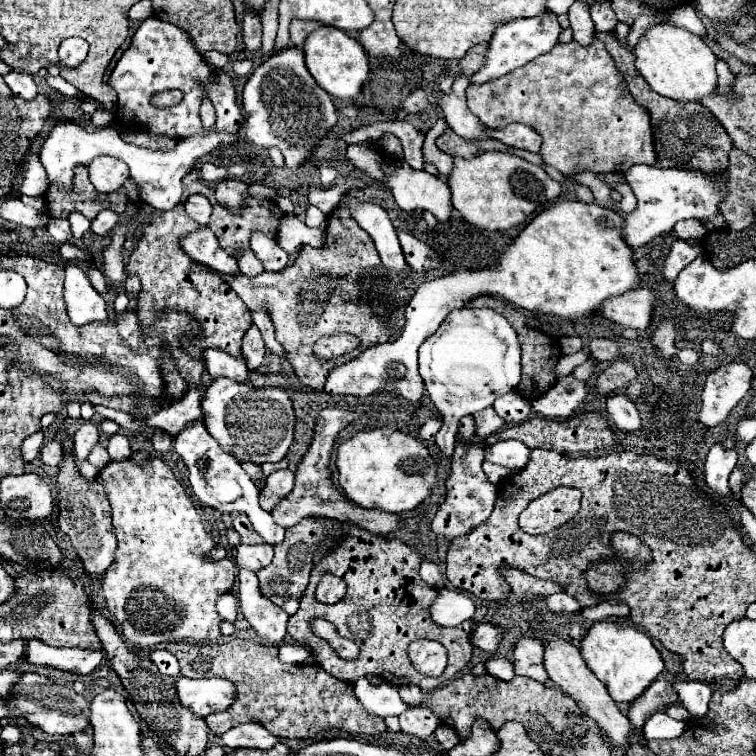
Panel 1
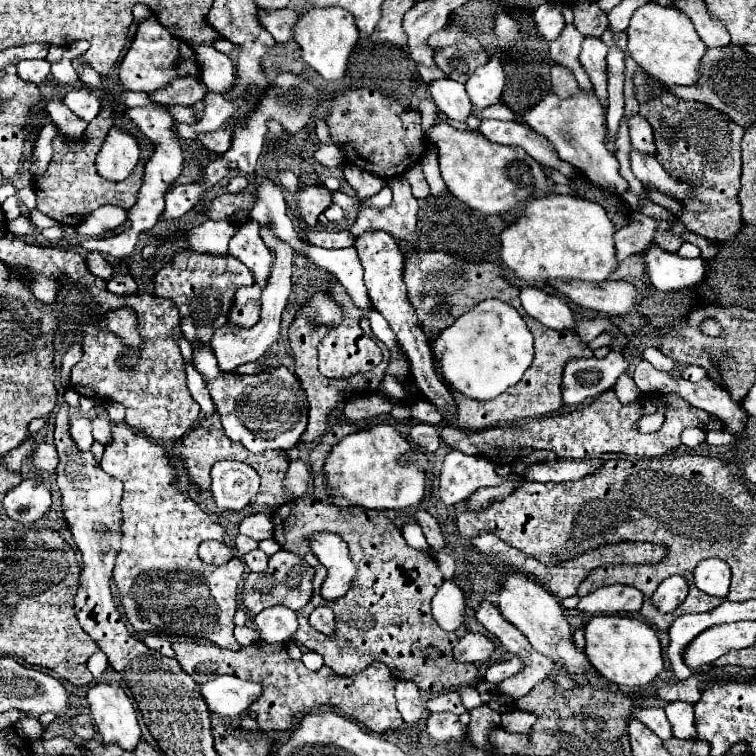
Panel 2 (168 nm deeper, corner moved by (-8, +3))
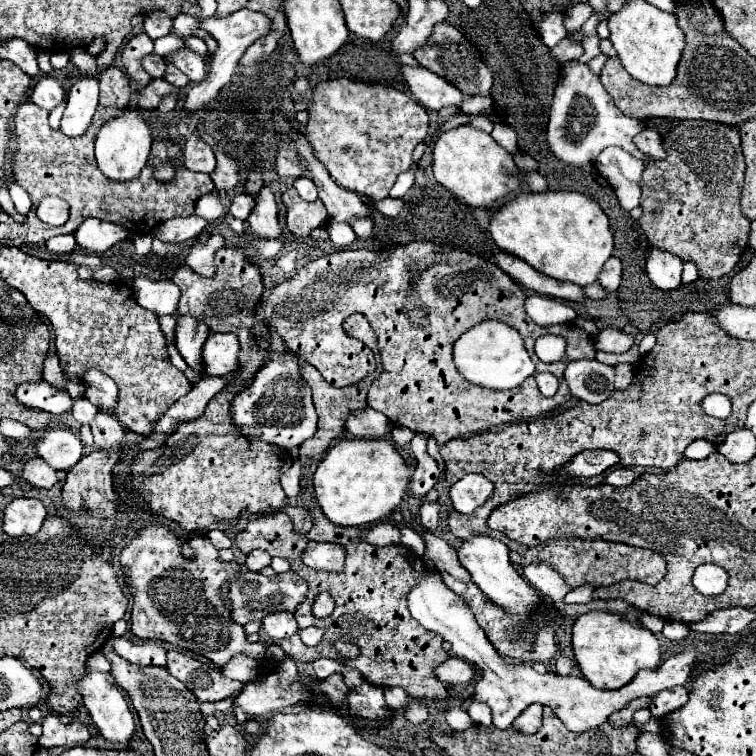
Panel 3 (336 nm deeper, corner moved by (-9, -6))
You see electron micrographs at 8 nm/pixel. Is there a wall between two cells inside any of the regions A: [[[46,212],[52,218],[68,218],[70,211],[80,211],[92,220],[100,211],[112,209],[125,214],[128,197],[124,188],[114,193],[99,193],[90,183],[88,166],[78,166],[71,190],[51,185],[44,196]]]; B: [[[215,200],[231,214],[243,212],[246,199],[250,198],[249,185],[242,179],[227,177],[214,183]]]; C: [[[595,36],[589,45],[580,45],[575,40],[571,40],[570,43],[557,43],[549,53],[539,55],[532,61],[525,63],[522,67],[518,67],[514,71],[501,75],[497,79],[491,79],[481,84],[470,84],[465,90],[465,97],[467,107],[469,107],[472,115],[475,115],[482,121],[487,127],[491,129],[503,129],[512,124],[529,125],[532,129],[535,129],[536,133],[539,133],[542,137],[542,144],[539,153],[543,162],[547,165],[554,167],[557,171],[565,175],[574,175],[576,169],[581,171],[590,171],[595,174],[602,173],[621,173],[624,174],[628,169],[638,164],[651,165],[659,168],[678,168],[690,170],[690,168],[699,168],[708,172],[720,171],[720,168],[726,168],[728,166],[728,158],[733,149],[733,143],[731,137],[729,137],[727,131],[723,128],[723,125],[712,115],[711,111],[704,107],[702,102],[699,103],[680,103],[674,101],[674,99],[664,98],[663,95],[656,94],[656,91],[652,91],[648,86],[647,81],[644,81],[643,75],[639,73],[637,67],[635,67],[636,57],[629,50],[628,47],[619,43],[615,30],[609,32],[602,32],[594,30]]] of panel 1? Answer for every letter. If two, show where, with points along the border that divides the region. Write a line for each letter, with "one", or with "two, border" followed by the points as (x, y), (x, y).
A: one
B: one
C: two, border (594, 37), (601, 41), (614, 61), (629, 93), (650, 112), (657, 156), (654, 165)

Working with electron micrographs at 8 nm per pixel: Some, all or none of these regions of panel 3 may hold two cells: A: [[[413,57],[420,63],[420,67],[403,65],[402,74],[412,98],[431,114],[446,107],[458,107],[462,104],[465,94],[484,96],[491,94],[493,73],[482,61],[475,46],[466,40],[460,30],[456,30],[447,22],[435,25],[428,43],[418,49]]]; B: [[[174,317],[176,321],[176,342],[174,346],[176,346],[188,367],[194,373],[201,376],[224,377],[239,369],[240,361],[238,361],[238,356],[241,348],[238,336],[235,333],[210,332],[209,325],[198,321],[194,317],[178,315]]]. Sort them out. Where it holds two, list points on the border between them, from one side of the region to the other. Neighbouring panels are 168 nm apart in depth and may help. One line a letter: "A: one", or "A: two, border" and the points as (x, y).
A: two, border (420, 66), (424, 66), (446, 78), (463, 95)
B: two, border (210, 332), (200, 351), (200, 359), (204, 365), (205, 374)

